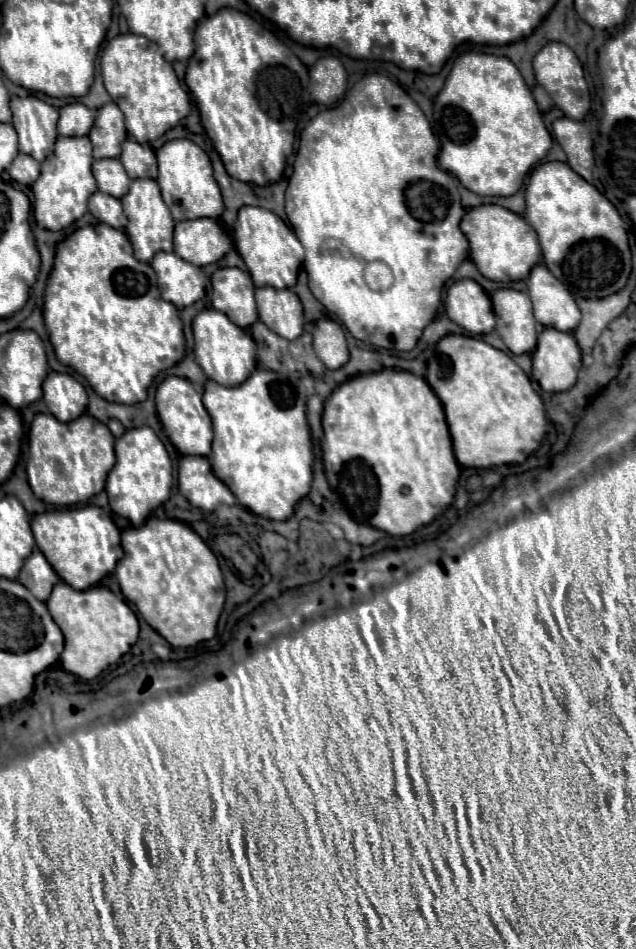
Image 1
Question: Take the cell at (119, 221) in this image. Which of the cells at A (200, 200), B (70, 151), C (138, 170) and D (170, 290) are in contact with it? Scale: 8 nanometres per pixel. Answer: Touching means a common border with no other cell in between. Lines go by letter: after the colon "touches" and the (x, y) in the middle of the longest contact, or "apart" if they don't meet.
A: apart
B: touches (89, 198)
C: apart
D: apart

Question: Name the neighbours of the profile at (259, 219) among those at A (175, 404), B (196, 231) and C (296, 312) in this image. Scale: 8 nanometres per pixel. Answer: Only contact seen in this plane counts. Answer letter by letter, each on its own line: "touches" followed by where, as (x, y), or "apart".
A: apart
B: touches (233, 241)
C: touches (274, 287)

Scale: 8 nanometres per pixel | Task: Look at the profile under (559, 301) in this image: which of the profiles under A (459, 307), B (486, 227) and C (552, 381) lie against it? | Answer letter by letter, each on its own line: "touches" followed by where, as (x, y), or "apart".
A: apart
B: touches (532, 268)
C: touches (557, 329)

